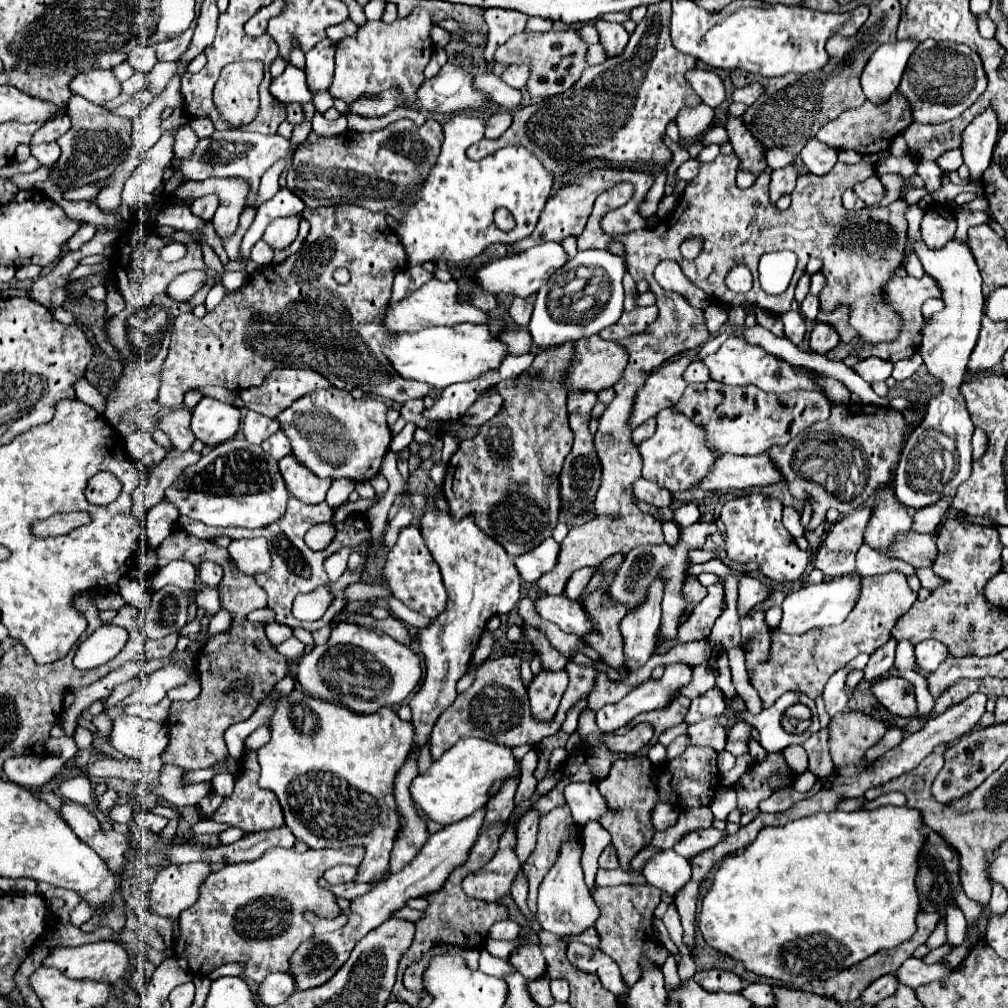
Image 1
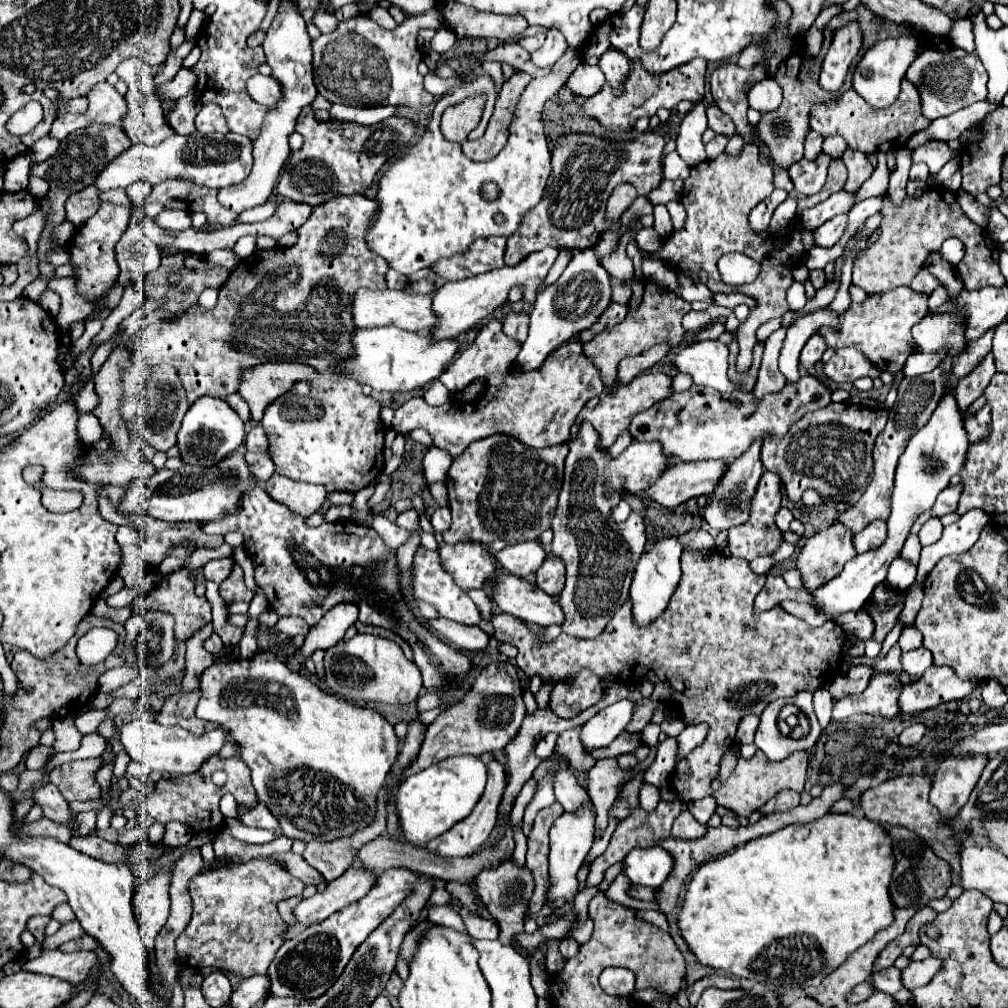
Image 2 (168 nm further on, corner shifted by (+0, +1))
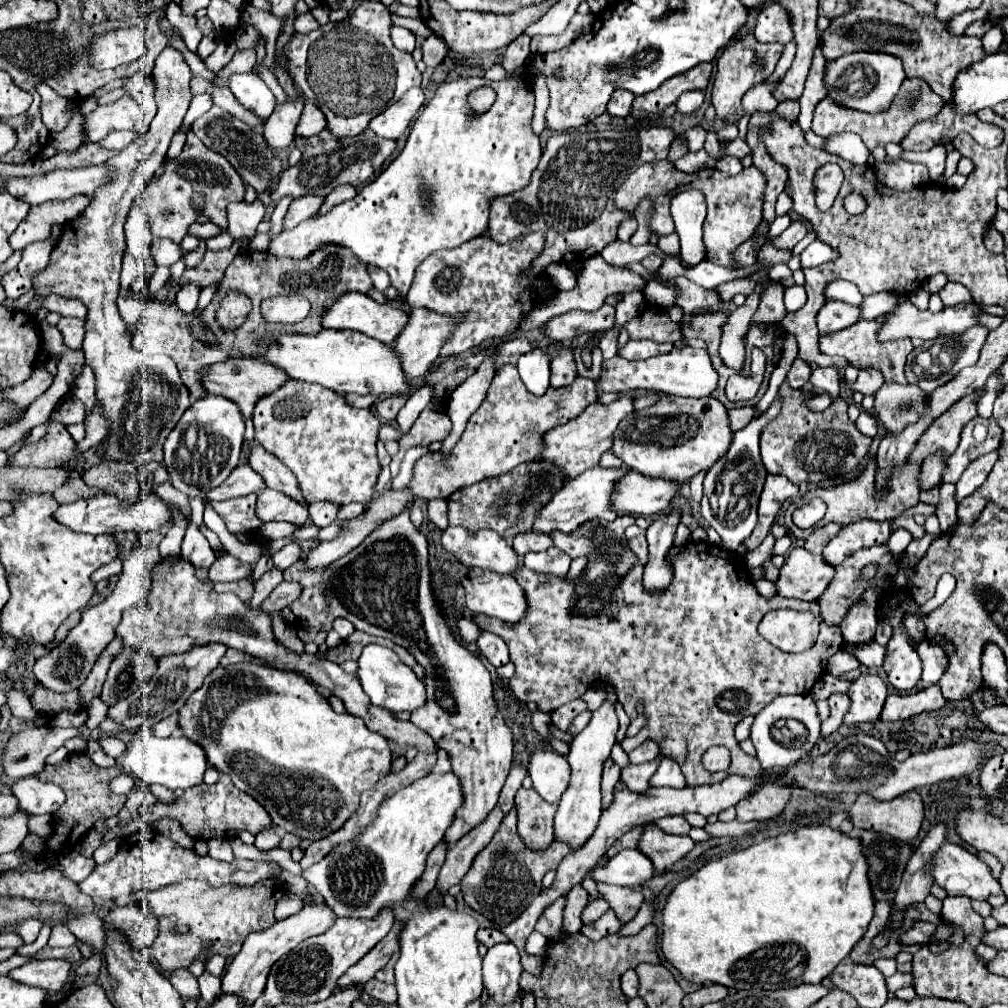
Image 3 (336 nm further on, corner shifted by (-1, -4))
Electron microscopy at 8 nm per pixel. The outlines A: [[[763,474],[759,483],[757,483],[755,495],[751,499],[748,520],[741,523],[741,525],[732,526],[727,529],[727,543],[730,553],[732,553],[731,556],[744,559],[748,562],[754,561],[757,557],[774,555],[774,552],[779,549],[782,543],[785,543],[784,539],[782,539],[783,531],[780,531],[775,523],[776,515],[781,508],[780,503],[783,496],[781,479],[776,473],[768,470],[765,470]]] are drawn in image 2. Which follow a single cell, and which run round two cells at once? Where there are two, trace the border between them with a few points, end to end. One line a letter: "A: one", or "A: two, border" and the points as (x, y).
A: one

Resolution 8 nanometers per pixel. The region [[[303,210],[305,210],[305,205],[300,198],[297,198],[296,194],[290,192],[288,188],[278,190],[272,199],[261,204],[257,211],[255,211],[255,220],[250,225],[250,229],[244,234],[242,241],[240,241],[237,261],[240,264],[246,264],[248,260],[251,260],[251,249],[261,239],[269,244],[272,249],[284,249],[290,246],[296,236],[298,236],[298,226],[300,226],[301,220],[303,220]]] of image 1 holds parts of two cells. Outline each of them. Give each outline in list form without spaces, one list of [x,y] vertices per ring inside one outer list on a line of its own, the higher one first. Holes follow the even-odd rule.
[[[288,188],[278,190],[272,199],[261,204],[255,211],[255,220],[240,241],[237,261],[240,264],[246,264],[248,260],[251,260],[251,249],[262,239],[262,233],[271,221],[285,216],[302,215],[303,210],[305,210],[305,205],[296,194],[290,192]]]
[[[301,214],[276,218],[264,229],[263,242],[269,244],[272,249],[284,249],[290,246],[298,236],[301,220],[303,220]]]

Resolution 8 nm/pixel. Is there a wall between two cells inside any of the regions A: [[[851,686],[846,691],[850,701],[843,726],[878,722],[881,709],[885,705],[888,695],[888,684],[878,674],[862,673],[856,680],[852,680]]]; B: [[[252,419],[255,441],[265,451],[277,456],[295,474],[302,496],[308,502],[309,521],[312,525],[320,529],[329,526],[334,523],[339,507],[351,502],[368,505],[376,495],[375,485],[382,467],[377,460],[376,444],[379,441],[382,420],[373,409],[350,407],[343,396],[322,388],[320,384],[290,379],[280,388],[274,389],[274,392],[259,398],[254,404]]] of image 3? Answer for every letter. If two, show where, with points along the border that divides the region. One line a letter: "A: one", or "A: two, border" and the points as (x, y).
A: one
B: two, border (308, 504), (323, 500), (330, 501), (338, 507)

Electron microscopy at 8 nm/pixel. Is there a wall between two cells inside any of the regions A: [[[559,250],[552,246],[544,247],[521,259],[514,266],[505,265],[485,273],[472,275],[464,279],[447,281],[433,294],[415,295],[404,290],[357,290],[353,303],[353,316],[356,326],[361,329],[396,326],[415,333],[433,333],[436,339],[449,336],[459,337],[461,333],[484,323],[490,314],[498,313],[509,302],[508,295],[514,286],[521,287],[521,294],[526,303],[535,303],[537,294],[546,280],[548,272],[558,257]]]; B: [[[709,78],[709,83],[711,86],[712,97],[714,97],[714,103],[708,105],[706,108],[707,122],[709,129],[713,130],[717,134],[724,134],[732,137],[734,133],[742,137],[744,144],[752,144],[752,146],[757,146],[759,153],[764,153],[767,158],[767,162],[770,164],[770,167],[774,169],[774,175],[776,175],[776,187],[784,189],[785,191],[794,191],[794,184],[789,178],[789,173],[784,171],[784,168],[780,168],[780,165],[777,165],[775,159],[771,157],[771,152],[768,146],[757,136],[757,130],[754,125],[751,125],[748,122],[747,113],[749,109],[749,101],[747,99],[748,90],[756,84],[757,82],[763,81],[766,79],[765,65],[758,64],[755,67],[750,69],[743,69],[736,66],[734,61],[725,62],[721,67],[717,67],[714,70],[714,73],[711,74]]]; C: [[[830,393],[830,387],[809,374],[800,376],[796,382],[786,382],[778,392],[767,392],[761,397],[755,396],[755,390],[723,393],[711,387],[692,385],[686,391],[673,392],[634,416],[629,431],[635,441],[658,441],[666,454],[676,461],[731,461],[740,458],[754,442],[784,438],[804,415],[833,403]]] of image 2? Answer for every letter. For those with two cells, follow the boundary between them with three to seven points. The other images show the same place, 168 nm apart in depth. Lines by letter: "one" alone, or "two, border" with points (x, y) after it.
A: two, border (433, 294), (431, 308), (437, 320), (432, 327), (432, 332)
B: two, border (715, 105), (731, 120), (735, 132)
C: one

